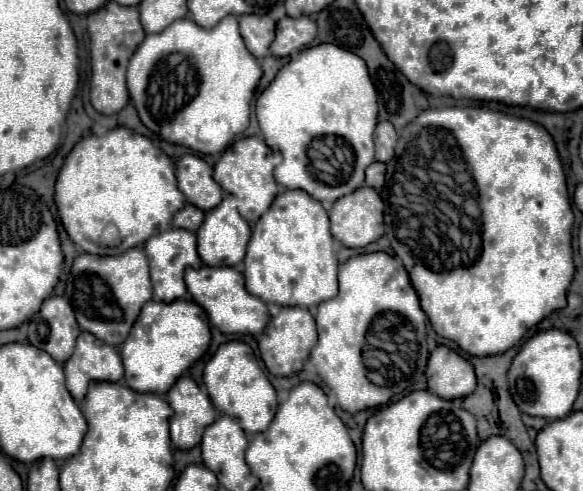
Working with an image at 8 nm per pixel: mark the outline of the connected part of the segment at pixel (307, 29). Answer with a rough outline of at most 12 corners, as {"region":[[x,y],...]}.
{"region":[[311,17],[277,23],[271,53],[285,57],[317,35]]}

